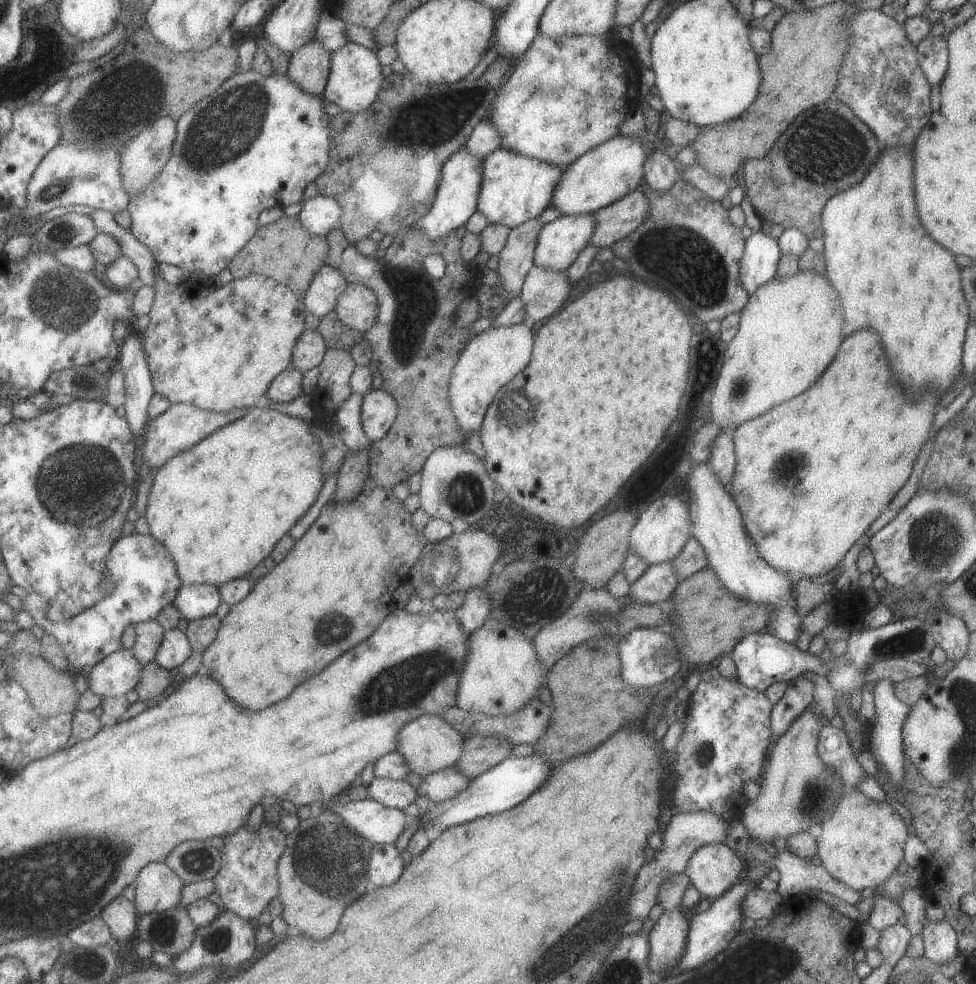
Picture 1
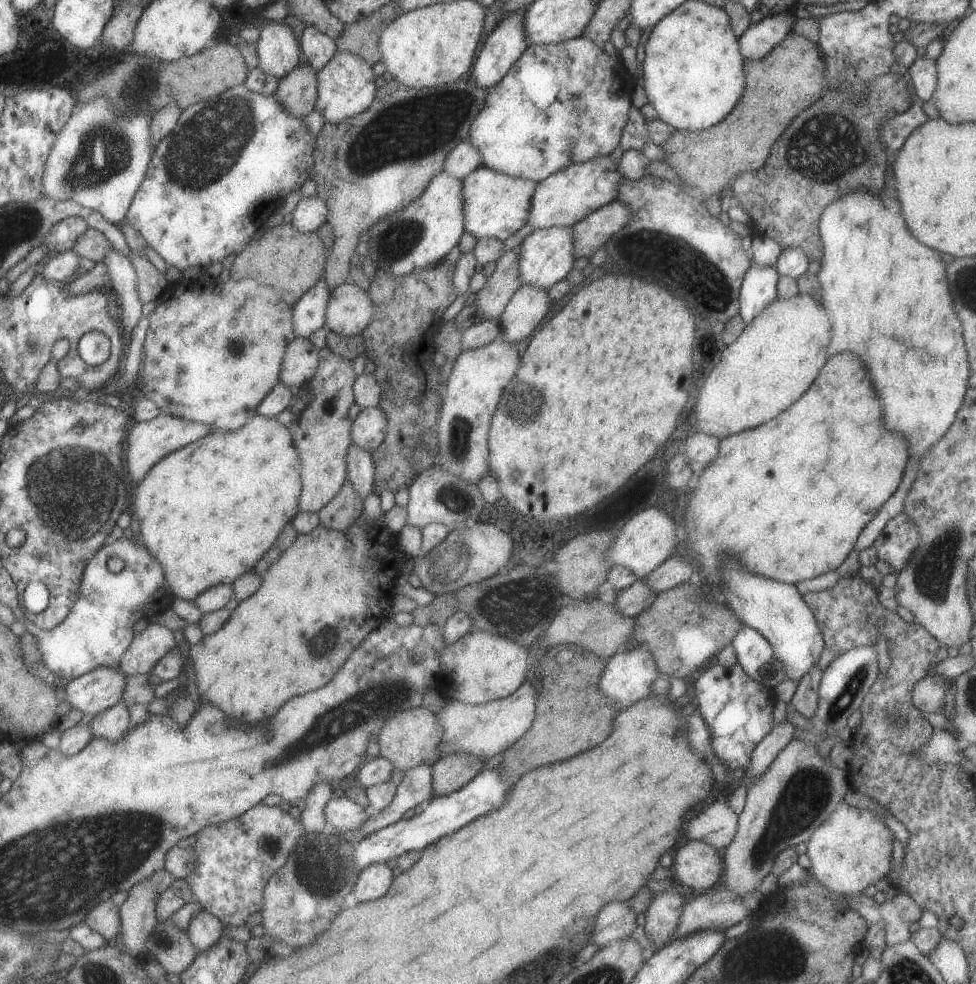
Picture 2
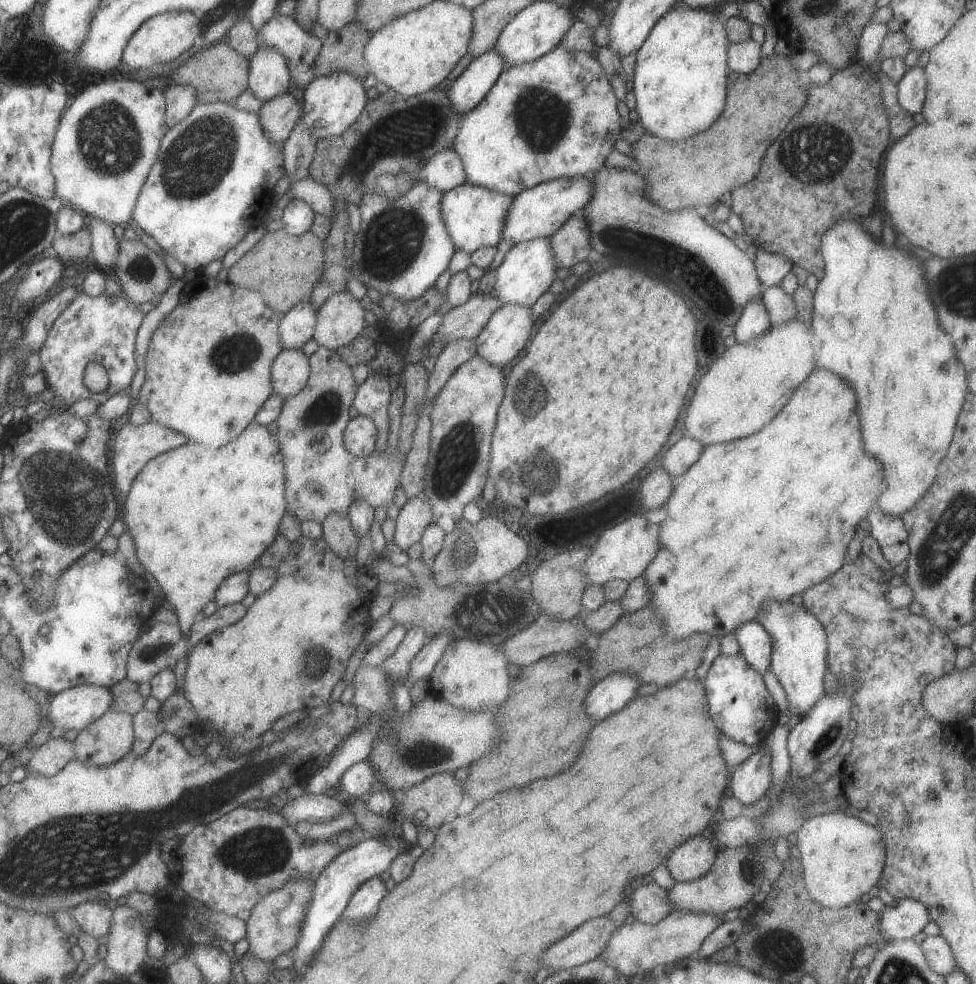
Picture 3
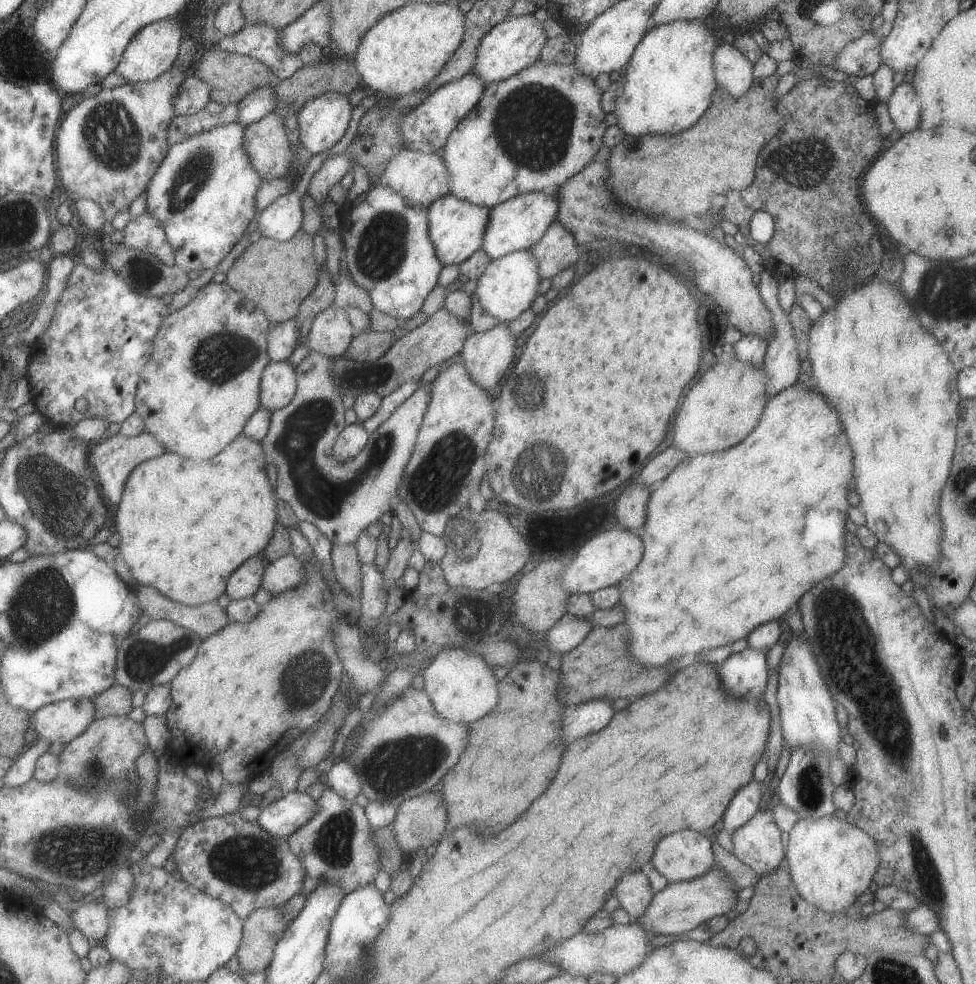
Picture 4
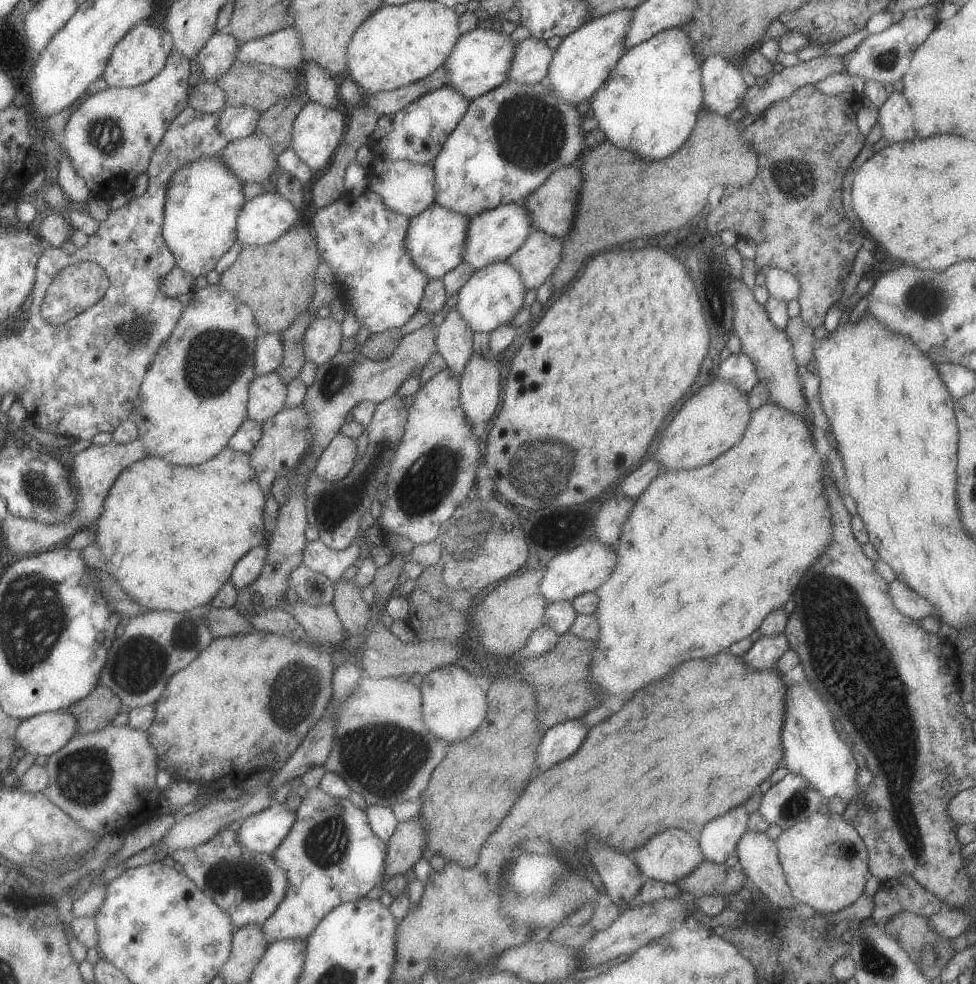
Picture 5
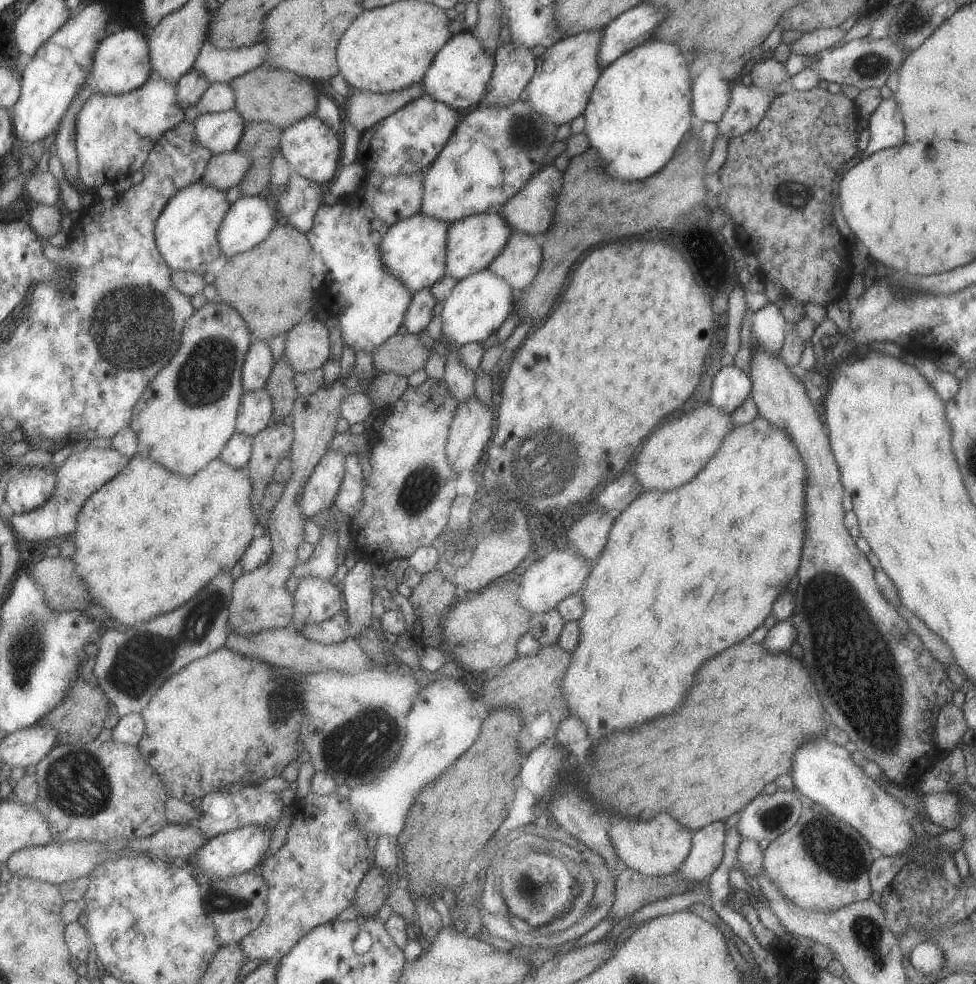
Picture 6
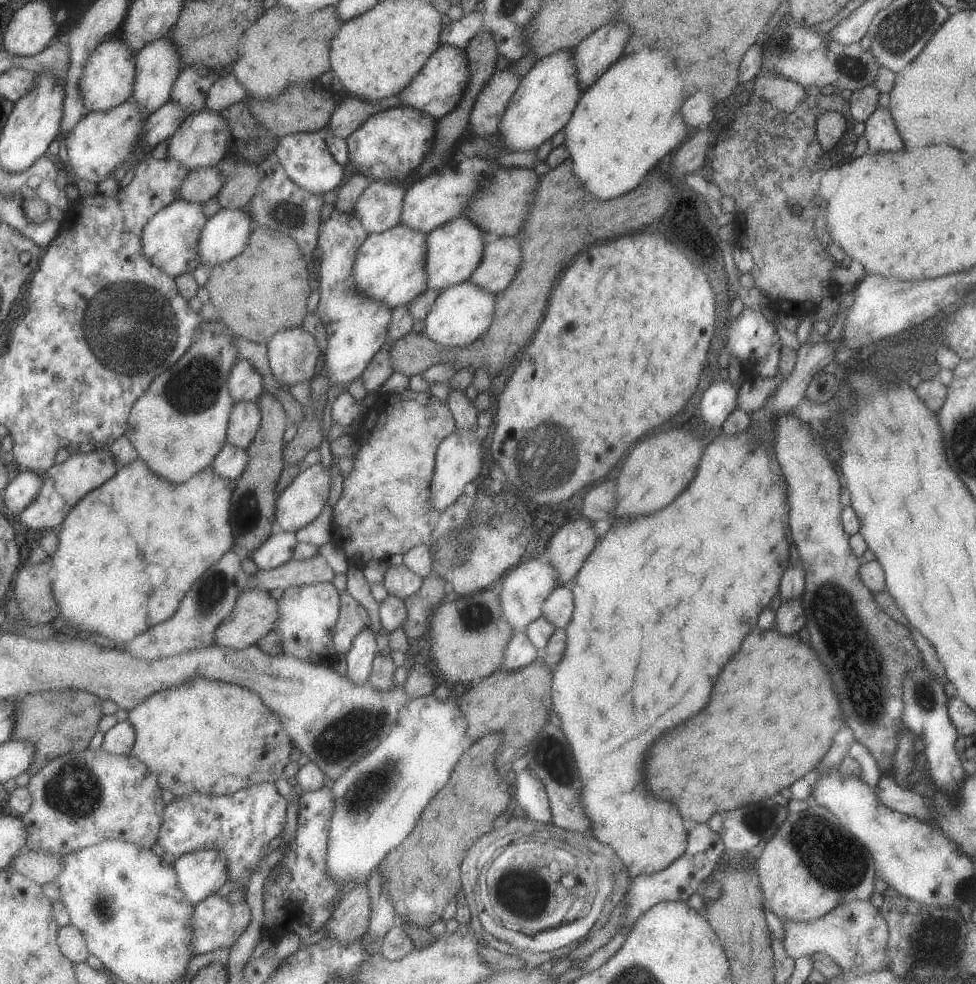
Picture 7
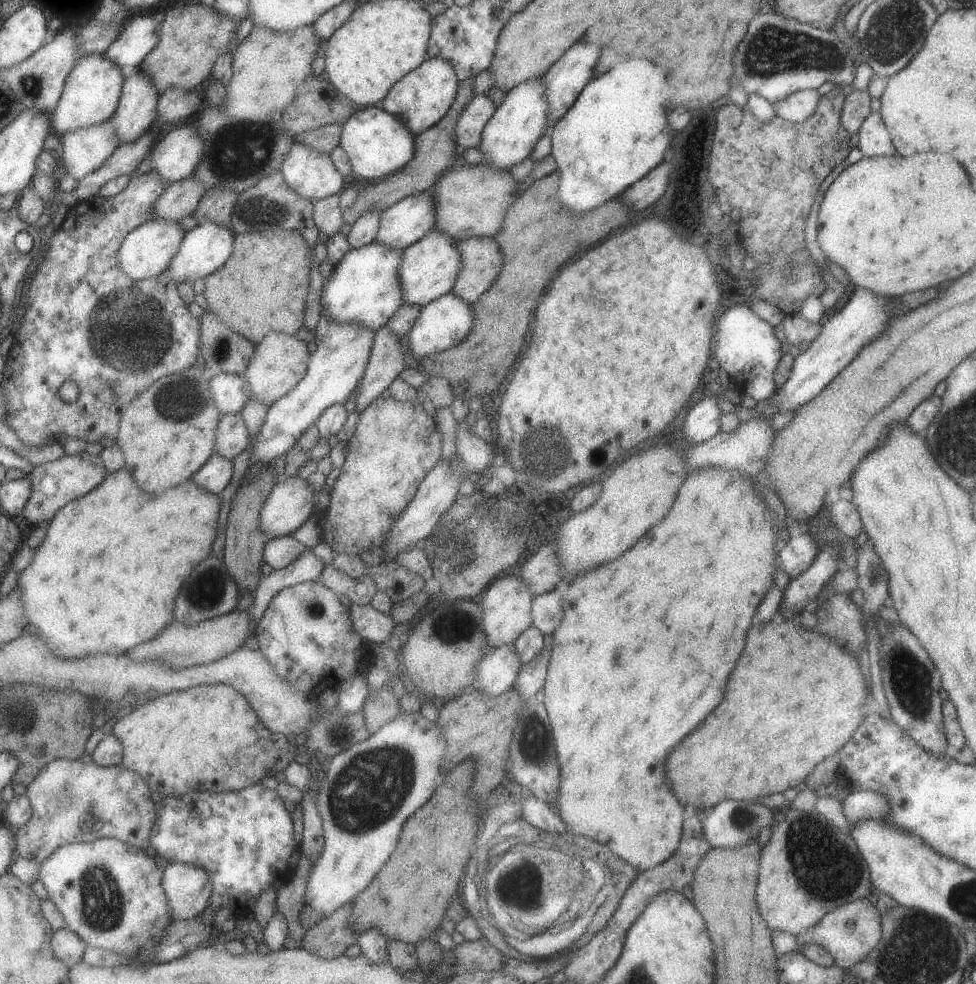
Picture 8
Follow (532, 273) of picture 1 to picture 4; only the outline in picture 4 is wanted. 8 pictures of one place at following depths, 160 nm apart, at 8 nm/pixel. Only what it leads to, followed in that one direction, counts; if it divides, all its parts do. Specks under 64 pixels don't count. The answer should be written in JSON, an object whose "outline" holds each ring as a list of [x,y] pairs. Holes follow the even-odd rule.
{"outline":[[[499,322],[493,328],[489,328],[487,332],[472,333],[463,342],[460,353],[461,363],[465,366],[471,382],[475,382],[475,386],[481,386],[490,397],[496,390],[498,381],[509,368],[509,364],[513,362],[515,346],[517,346],[515,335],[510,331],[510,328],[507,328],[506,322]]]}

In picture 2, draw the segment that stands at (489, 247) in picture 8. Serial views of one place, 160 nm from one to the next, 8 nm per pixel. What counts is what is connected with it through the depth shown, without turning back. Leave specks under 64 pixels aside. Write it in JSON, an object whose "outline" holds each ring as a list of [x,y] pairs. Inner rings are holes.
{"outline":[[[615,199],[573,224],[571,230],[574,234],[574,258],[591,256],[629,221],[630,208],[624,202]]]}

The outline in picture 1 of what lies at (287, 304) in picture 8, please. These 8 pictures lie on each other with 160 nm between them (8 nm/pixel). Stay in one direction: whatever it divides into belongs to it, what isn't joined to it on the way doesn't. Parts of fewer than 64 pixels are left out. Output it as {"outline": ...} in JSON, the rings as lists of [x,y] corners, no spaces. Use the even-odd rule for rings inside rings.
{"outline":[[[282,216],[268,225],[258,226],[247,244],[233,255],[228,269],[233,279],[247,276],[249,272],[275,279],[275,282],[290,288],[297,298],[302,299],[314,272],[327,262],[325,237],[307,233],[298,217]]]}

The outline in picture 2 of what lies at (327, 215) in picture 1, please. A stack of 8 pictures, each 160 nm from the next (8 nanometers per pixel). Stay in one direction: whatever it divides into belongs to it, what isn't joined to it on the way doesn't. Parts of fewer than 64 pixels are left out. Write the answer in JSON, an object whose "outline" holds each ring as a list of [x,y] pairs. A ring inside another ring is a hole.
{"outline":[[[303,197],[297,200],[290,215],[290,225],[298,233],[316,232],[326,222],[327,208],[318,197]]]}

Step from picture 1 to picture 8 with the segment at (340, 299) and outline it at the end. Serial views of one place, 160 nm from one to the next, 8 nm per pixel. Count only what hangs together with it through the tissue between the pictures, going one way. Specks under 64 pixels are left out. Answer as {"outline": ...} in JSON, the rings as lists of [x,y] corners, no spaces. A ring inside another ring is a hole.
{"outline":[[[271,331],[256,345],[247,370],[243,373],[248,380],[249,399],[261,401],[270,406],[280,396],[291,390],[306,373],[310,353],[306,342],[299,340],[295,335]]]}

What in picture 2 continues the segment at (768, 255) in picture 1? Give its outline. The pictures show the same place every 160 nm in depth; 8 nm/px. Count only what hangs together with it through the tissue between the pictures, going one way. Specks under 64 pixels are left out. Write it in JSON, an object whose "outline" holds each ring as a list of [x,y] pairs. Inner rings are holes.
{"outline":[[[751,260],[738,294],[738,313],[745,325],[776,298],[778,275],[773,265],[761,266]]]}

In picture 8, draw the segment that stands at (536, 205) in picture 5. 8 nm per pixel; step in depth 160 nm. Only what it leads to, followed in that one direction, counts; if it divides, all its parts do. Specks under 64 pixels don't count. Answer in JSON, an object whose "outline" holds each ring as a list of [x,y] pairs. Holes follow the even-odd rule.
{"outline":[[[485,162],[450,169],[430,190],[435,209],[434,226],[455,241],[469,237],[495,238],[507,207],[521,194],[519,190],[519,181],[507,169],[494,169]]]}

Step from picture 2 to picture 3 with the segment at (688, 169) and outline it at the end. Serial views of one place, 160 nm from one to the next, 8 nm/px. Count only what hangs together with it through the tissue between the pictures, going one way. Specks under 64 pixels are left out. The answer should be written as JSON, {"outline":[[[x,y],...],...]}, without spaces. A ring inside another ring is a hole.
{"outline":[[[779,48],[770,56],[765,56],[759,66],[747,76],[730,72],[727,76],[727,87],[723,112],[715,118],[715,122],[698,134],[668,140],[657,138],[653,134],[644,133],[639,140],[633,143],[631,159],[637,164],[636,171],[645,180],[643,194],[659,208],[667,212],[675,212],[683,208],[695,208],[699,205],[714,206],[726,192],[731,192],[739,186],[745,186],[757,174],[761,165],[761,158],[765,150],[779,136],[787,122],[798,114],[805,104],[805,88],[807,85],[799,82],[797,70],[793,68],[789,55]]]}

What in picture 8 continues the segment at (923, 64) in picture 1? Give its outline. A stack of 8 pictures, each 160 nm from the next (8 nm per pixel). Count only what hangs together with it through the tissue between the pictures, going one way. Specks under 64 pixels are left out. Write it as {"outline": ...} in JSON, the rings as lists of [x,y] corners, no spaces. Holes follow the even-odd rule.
{"outline":[[[871,111],[861,123],[858,135],[857,148],[863,157],[891,156],[895,154],[893,143],[889,140],[889,134],[881,122],[879,111]]]}

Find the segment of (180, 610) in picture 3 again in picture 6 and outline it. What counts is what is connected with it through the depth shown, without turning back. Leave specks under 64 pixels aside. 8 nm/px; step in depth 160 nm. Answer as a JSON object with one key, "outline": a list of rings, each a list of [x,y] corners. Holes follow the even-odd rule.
{"outline":[[[139,453],[130,460],[130,464],[126,467],[126,470],[123,470],[122,474],[119,474],[106,486],[97,490],[91,498],[87,498],[87,502],[85,502],[79,518],[77,518],[77,530],[75,530],[75,534],[71,538],[75,548],[77,548],[77,552],[73,554],[72,559],[77,564],[77,574],[81,574],[81,578],[91,584],[93,594],[105,606],[103,608],[105,612],[108,612],[112,618],[115,618],[125,628],[139,628],[141,624],[148,620],[165,614],[165,612],[179,609],[179,606],[195,597],[195,594],[198,594],[199,590],[202,590],[203,586],[206,586],[207,582],[210,582],[211,578],[215,577],[215,574],[224,569],[232,569],[235,566],[235,562],[241,559],[251,540],[261,530],[261,524],[258,522],[258,511],[251,506],[252,485],[247,476],[247,471],[231,468],[225,462],[221,462],[218,457],[210,464],[211,466],[208,465],[205,469],[199,470],[195,476],[179,476],[169,470],[165,470],[155,460],[151,460],[151,458],[142,456]]]}

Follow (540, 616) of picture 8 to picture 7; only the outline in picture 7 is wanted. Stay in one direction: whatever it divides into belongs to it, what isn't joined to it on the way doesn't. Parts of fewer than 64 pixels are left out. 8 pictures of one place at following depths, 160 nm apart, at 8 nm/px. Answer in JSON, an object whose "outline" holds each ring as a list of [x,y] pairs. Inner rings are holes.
{"outline":[[[559,584],[543,601],[542,615],[556,628],[564,629],[572,617],[574,602],[571,588]]]}

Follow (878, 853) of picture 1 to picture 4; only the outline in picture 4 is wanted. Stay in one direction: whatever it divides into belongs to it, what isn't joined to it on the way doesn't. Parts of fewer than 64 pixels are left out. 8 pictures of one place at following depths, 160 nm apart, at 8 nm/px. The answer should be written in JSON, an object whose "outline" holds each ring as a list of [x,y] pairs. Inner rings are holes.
{"outline":[[[825,815],[818,819],[800,818],[788,832],[784,843],[787,870],[795,890],[805,902],[826,913],[836,913],[852,905],[867,890],[872,876],[879,866],[879,855],[875,841],[858,826],[850,825],[845,819]]]}

